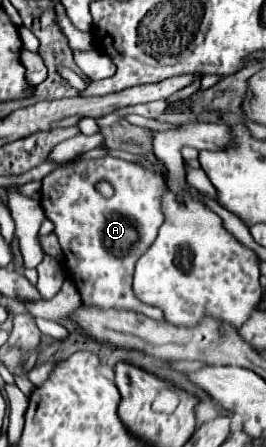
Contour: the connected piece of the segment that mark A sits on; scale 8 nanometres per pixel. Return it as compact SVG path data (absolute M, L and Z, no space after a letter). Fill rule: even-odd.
M113 157L77 159L43 177L41 205L47 219L55 223L55 235L65 253L65 269L85 305L131 309L153 319L163 319L163 311L139 301L131 287L137 259L149 249L163 225L161 195L161 177L133 161ZM99 181L111 183L113 197L103 197L97 191Z

